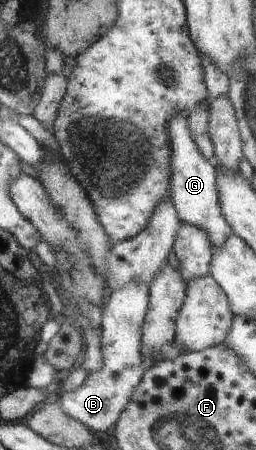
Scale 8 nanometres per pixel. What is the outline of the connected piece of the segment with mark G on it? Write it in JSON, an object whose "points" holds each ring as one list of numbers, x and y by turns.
{"points":[[179,112,175,117,169,119,169,143,171,145,171,193,170,198,177,210,179,219,183,223,195,225,207,233,211,241,212,253,217,253,221,246,231,235,233,229,225,221,221,213,221,201,219,201,219,191,217,188,217,176,219,171,215,165,209,163,201,153,191,137,189,127,187,127,187,118]]}

